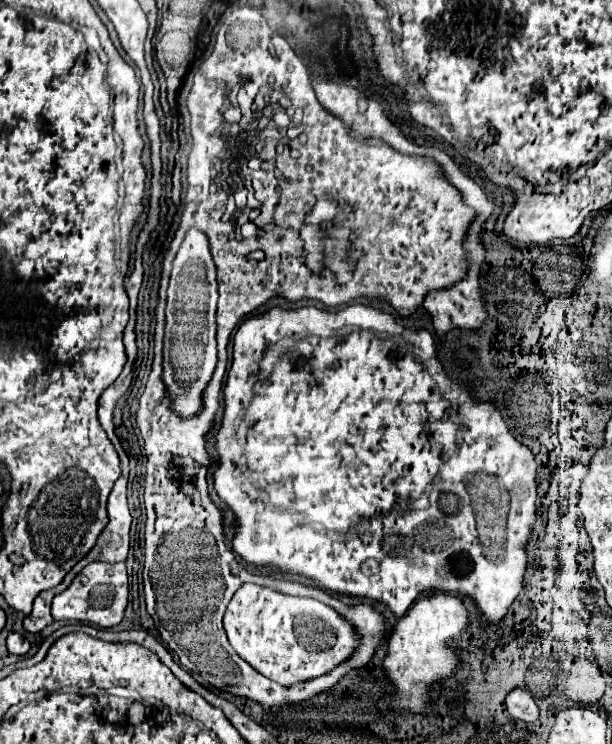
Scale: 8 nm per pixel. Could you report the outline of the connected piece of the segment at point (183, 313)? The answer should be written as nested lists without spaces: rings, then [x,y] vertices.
[[[192,228],[174,260],[168,286],[164,336],[164,380],[168,392],[172,392],[174,408],[182,416],[190,416],[200,410],[200,394],[216,366],[216,300],[216,266],[210,256],[208,238]]]

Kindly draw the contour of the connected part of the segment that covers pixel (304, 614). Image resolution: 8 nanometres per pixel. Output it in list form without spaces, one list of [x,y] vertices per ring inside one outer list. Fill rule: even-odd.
[[[254,586],[238,588],[226,606],[224,630],[232,648],[266,678],[290,686],[330,672],[356,648],[356,630],[332,608],[312,598],[296,598]]]

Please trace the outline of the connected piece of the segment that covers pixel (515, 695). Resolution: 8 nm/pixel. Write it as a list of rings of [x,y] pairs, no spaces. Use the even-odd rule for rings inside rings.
[[[514,688],[506,696],[506,710],[512,718],[524,720],[524,722],[536,722],[538,720],[538,706],[524,688]]]

